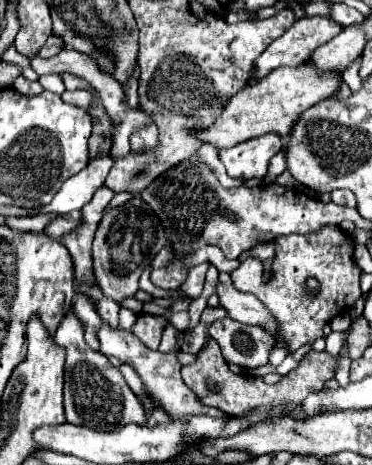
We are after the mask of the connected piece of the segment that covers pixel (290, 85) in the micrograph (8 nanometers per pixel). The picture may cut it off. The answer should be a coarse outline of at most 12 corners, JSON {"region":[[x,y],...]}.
{"region":[[278,67],[230,97],[196,135],[228,149],[286,137],[338,93],[338,73]]}

